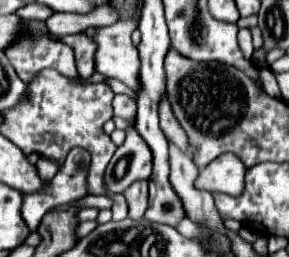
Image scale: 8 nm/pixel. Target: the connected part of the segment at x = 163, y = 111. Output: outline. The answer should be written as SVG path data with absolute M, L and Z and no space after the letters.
M164 96L162 102L158 104L158 116L160 116L160 126L162 126L162 132L166 134L166 138L170 138L170 142L174 142L178 148L186 150L188 146L188 136L186 132L182 130L182 126L178 124L176 116L172 114L172 106L168 102L168 98Z

